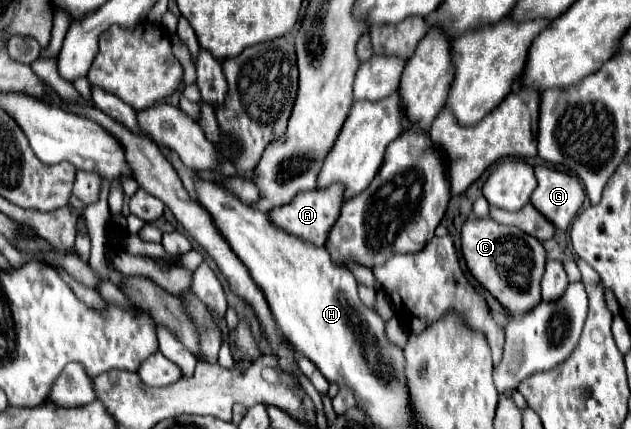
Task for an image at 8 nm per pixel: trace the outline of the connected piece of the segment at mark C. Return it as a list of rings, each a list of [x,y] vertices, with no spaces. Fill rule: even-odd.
[[[468,219],[462,225],[462,255],[476,281],[488,289],[512,315],[528,313],[540,303],[540,279],[546,267],[542,243],[518,227],[500,225],[494,219]]]

